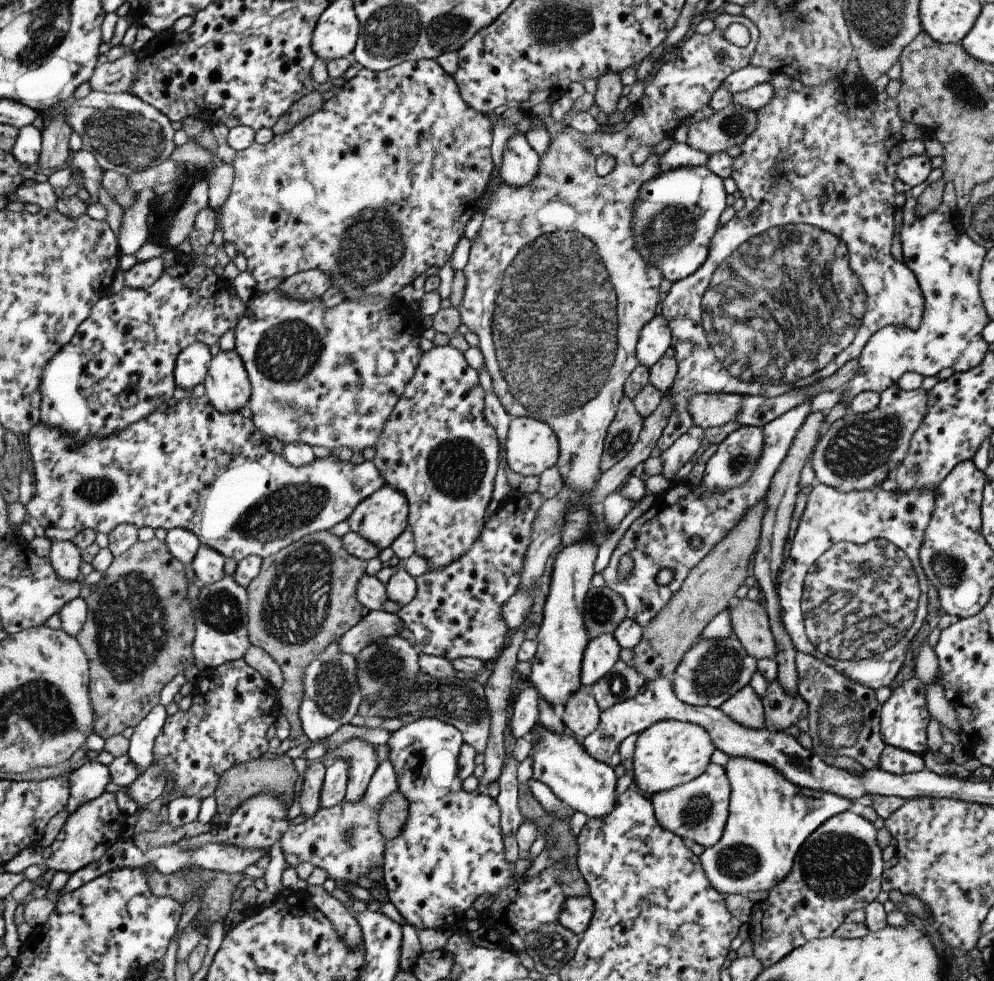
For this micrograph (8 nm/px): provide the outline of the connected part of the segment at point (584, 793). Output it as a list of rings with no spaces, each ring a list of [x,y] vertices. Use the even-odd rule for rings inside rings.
[[[546,722],[536,723],[529,736],[533,777],[547,784],[554,796],[566,804],[571,812],[580,811],[594,818],[604,816],[614,808],[618,778],[609,764],[592,758],[569,731],[552,732]]]

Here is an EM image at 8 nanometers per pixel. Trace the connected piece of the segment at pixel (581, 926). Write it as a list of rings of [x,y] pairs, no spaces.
[[[590,895],[567,897],[557,922],[580,937],[585,928],[588,928],[594,909]]]

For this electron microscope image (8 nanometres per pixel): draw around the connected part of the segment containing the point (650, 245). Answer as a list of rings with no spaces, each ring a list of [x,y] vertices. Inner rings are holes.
[[[706,165],[673,168],[644,182],[633,204],[631,229],[635,249],[643,256],[647,266],[652,265],[659,269],[663,278],[670,282],[695,273],[708,258],[714,233],[720,225],[720,215],[727,207],[726,195],[723,179]]]

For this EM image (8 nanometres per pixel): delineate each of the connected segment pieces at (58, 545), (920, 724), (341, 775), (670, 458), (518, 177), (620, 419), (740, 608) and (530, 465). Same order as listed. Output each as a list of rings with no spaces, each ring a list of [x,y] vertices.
[[[73,540],[51,542],[49,559],[60,578],[76,581],[82,564],[80,552]]]
[[[910,677],[903,681],[894,691],[890,698],[881,705],[880,709],[880,730],[886,745],[892,745],[908,752],[922,755],[928,748],[926,742],[926,728],[931,720],[926,702],[927,687],[916,677]]]
[[[336,759],[327,765],[321,788],[320,804],[322,807],[333,807],[345,800],[349,768],[349,762],[344,759]]]
[[[693,424],[672,446],[663,450],[659,457],[662,460],[661,474],[672,481],[676,472],[690,461],[693,455],[700,453],[703,436],[704,429]]]
[[[522,131],[506,142],[499,174],[502,182],[512,188],[529,183],[537,173],[540,164],[539,154],[528,144]]]
[[[624,395],[612,424],[608,427],[602,453],[603,472],[622,460],[639,439],[643,416],[636,410],[633,399]]]
[[[745,597],[735,599],[728,610],[733,634],[744,650],[757,659],[774,659],[777,646],[765,607]]]
[[[530,416],[512,418],[505,448],[508,467],[522,476],[539,476],[556,464],[559,455],[559,442],[550,425]]]

